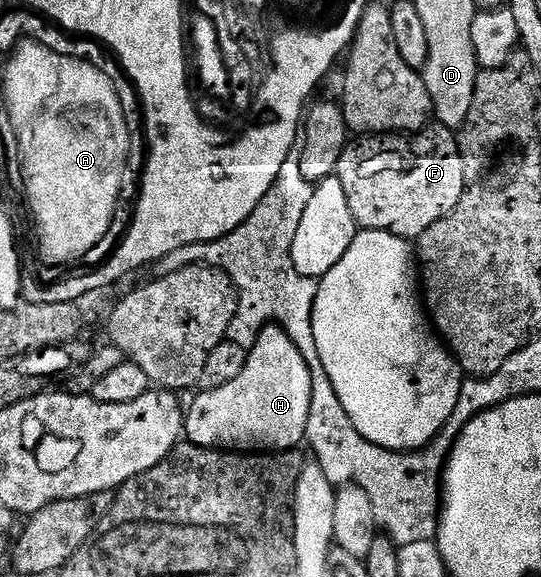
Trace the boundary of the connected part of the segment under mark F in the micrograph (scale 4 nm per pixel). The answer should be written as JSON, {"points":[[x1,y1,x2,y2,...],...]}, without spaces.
{"points":[[435,128,415,135,364,135,346,145,334,176,346,191,350,211,360,229,386,231,396,237,419,239,425,231,434,227,434,223,446,219,446,215,458,207,458,199,462,199,464,190,464,160,460,154,460,143,453,130]]}

